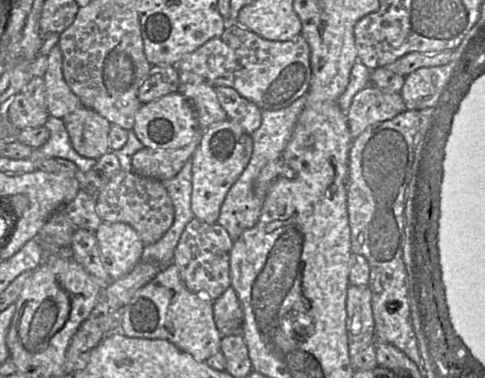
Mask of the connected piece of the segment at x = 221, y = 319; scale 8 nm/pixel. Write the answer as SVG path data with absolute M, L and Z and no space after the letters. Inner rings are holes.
M231 286L213 301L213 318L222 336L243 335L243 309Z

